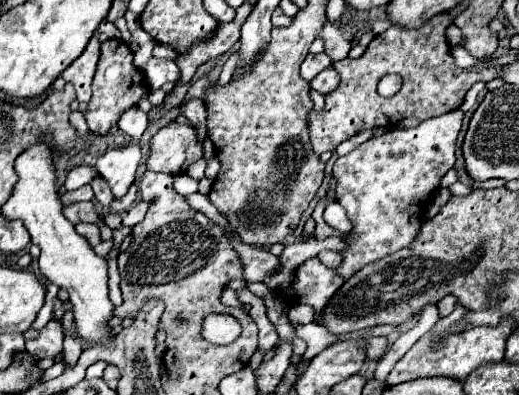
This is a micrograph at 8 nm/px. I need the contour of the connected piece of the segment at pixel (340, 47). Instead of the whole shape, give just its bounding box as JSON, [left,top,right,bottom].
[320,22,358,62]

